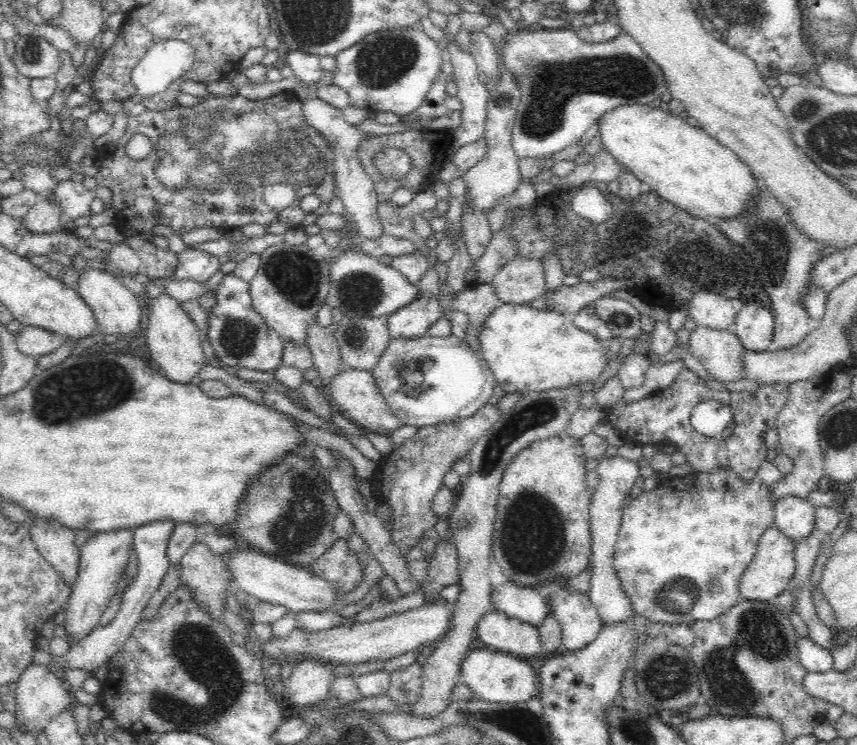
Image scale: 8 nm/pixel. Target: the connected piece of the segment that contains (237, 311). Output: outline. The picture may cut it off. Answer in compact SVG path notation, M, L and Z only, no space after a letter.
M227 274L213 292L217 303L207 318L208 342L223 364L236 368L248 368L268 372L281 365L284 341L272 330L265 320L256 312L250 296L250 285L240 277Z

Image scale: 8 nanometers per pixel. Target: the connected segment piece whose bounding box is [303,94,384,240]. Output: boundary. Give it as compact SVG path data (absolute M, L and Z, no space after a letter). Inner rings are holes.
M313 94L303 103L303 116L307 124L318 133L326 137L326 141L332 145L332 153L336 157L334 162L334 179L336 179L337 194L342 200L345 210L352 216L356 231L366 240L378 240L384 235L384 228L380 220L377 206L376 191L370 178L361 169L357 156L357 147L367 136L362 134L344 119L344 114L338 108L331 106L322 98Z

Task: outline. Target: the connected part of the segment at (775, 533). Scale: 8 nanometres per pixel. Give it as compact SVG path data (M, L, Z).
M776 527L767 528L760 537L752 562L746 567L739 583L741 601L767 602L789 589L794 577L794 545Z

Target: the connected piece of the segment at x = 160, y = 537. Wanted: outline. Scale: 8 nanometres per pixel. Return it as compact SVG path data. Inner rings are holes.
M164 518L156 520L134 531L134 550L137 556L138 578L134 584L124 591L124 598L116 618L106 624L106 626L95 627L84 639L80 639L76 644L71 645L69 652L61 658L54 657L54 661L59 667L64 669L78 670L81 673L96 671L100 666L111 660L126 644L136 626L141 622L141 614L144 607L149 604L151 595L161 586L169 566L171 565L168 558L168 541L176 528L178 522Z

